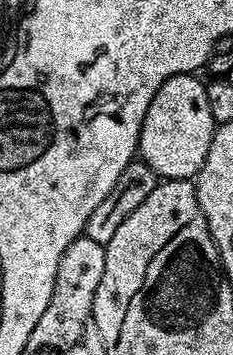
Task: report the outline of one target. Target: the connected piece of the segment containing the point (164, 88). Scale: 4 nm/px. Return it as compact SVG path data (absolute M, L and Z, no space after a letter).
M182 73L173 75L161 83L157 95L153 95L153 103L149 103L149 111L145 111L145 119L139 136L138 156L163 179L186 181L198 174L205 163L205 155L209 155L211 140L217 128L213 114L209 112L209 95L206 84L198 76Z

